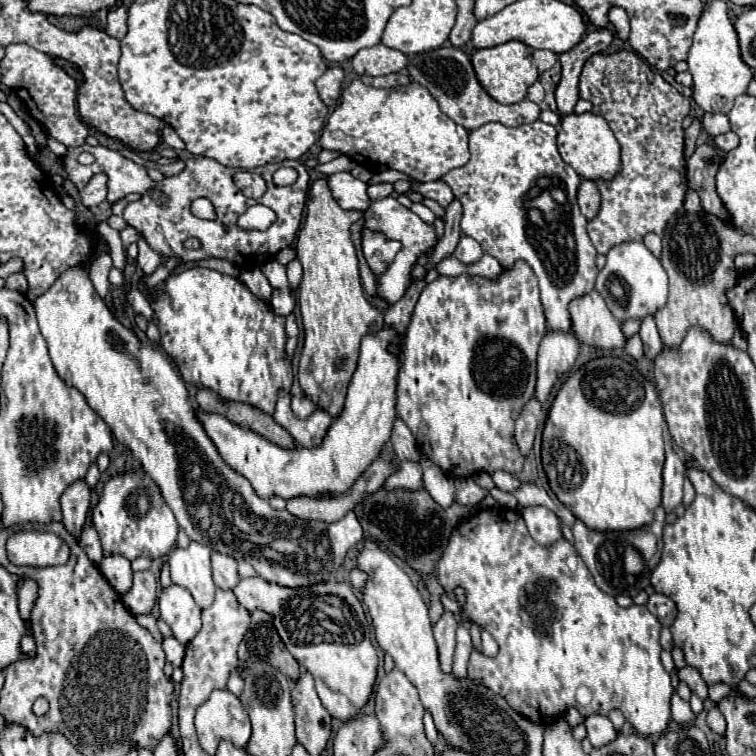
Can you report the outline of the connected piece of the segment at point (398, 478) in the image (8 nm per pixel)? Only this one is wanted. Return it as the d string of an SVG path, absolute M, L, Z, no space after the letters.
M413 461L399 463L399 471L385 481L385 489L387 491L391 491L395 487L405 487L405 489L413 489L413 491L421 489L423 487L421 465L419 463L413 463Z

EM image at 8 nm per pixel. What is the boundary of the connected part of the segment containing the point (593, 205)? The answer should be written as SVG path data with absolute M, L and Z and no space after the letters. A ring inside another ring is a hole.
M587 179L581 181L581 185L579 185L579 207L581 207L581 213L589 221L599 213L601 197L599 197L599 189L593 181L587 181Z

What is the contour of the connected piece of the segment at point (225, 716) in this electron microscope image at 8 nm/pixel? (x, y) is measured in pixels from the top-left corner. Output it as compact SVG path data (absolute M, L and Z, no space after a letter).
M215 689L209 695L209 699L197 707L197 713L195 713L195 729L197 729L197 737L199 737L199 743L201 743L203 751L209 753L209 755L215 755L217 745L219 745L221 739L233 741L235 747L245 747L247 741L249 741L249 737L251 737L249 715L243 709L241 701L229 689Z

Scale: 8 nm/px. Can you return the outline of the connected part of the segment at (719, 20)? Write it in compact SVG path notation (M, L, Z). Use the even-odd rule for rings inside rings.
M713 1L705 7L699 27L689 49L689 73L693 75L693 99L695 103L709 113L729 113L735 97L747 91L747 85L753 77L753 69L747 67L739 53L739 41L731 19L727 15L727 5L723 1Z

